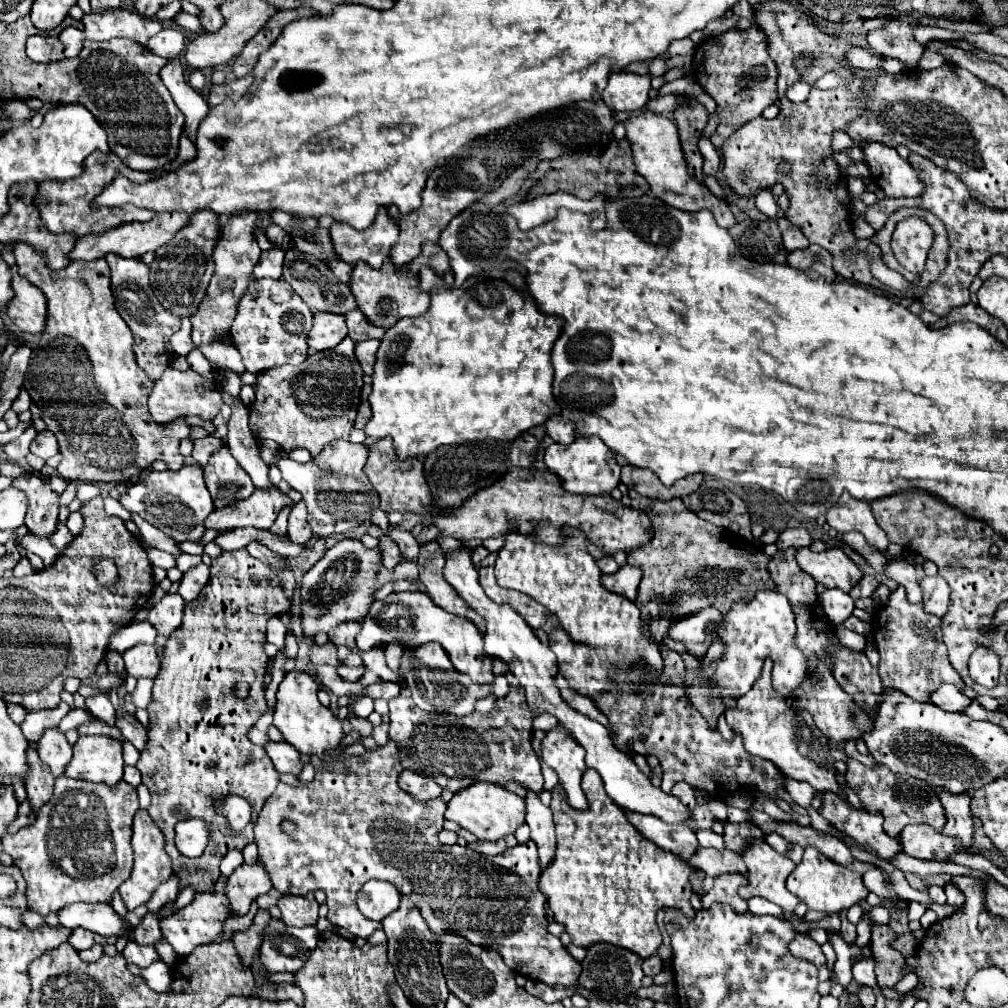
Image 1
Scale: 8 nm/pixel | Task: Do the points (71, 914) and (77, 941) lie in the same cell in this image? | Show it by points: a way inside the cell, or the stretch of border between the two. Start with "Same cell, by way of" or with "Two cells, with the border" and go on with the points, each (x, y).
Two cells, with the border (72, 930), (82, 927), (82, 929), (87, 929), (98, 935), (117, 936), (117, 938)

